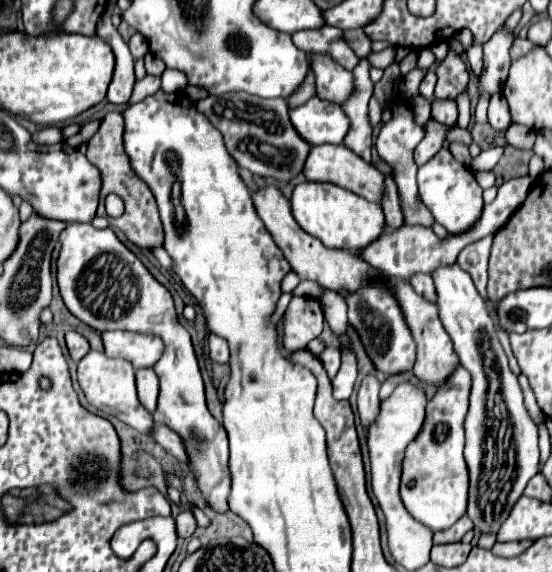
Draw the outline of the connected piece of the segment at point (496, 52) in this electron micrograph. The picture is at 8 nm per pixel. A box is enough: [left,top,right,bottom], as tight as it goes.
[479,26,515,94]

